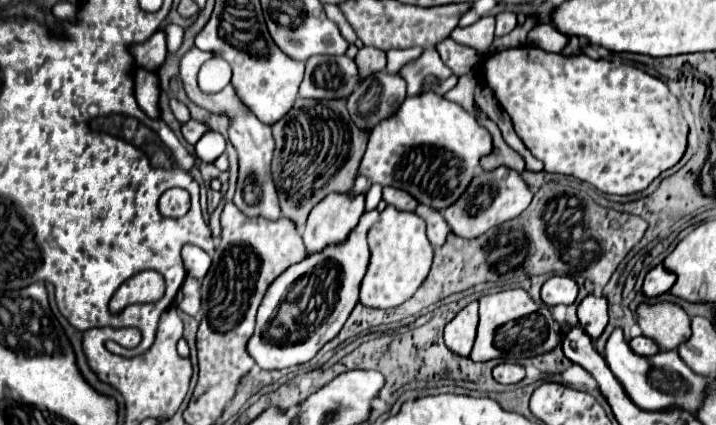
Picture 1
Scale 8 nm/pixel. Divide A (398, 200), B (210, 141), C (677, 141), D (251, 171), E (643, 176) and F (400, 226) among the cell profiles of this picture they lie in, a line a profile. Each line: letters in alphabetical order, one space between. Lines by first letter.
A
B
C E
D
F

